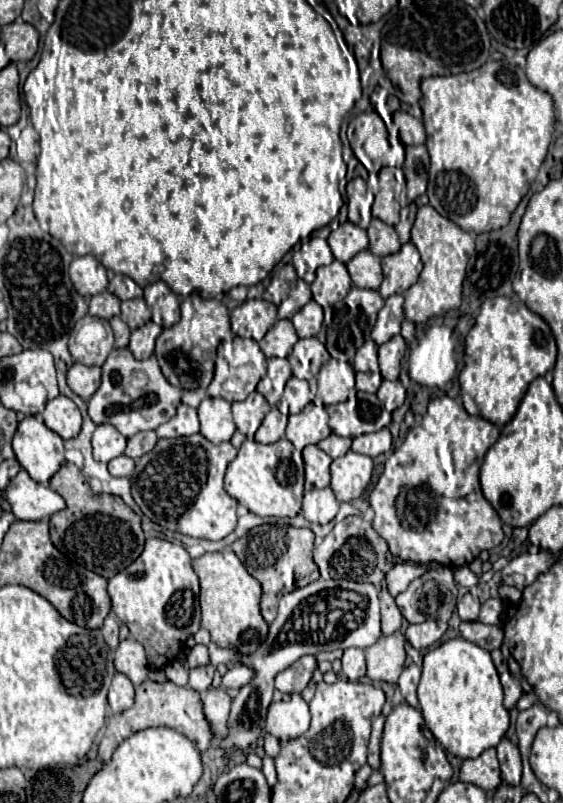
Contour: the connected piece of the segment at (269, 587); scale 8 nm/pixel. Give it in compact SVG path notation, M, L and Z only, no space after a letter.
M261 524L233 544L233 552L245 564L247 572L263 586L261 614L267 624L275 620L279 596L319 580L319 568L315 568L315 562L311 558L313 538L315 534L307 528L293 528L287 524Z

